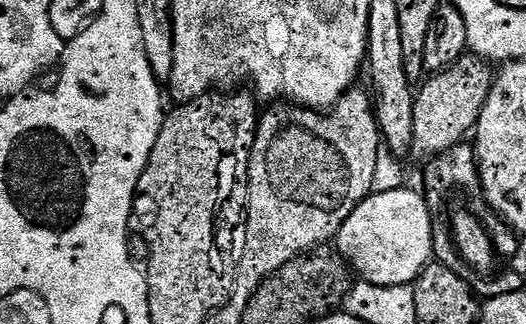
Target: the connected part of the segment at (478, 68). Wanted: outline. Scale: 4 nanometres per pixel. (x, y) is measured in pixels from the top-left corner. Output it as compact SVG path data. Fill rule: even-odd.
M464 55L462 59L449 66L443 72L436 72L426 77L427 81L423 85L418 85L414 93L415 105L413 106L413 134L415 141L411 144L410 155L423 156L422 158L434 158L440 152L447 152L459 146L463 140L463 135L474 133L475 124L479 120L481 110L485 106L485 98L489 96L493 72L484 61L474 55Z

